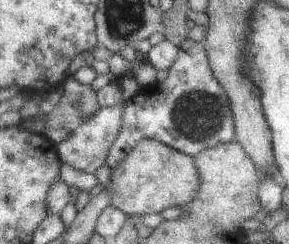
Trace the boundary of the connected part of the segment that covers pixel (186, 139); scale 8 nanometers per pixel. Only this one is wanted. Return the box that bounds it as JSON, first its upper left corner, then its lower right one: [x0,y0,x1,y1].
[104,38,233,168]

